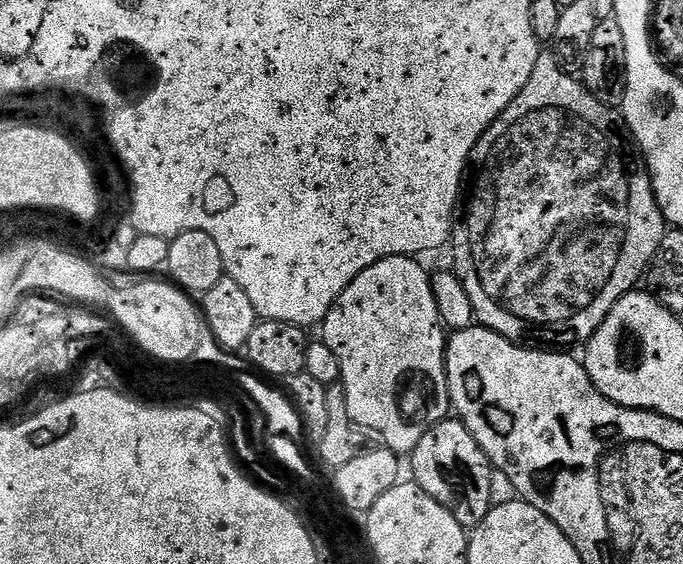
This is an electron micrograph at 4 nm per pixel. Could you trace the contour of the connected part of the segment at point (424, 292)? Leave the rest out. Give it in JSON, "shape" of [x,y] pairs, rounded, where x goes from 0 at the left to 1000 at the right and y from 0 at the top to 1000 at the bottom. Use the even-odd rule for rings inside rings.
{"shape":[[[602,454],[548,465],[548,472],[530,479],[530,486],[507,507],[471,576],[473,606],[489,621],[495,649],[501,649],[498,681],[512,741],[552,775],[561,793],[581,805],[603,803],[637,752],[659,738],[653,580],[637,534],[634,491],[615,465]]]}

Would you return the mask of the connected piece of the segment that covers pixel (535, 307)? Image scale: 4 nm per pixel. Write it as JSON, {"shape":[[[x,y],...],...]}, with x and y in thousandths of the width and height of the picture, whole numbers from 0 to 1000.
{"shape":[[[794,96],[788,103],[782,131],[776,131],[776,145],[764,152],[758,174],[753,174],[753,181],[747,181],[747,188],[741,188],[741,195],[735,195],[731,209],[710,230],[691,270],[688,303],[682,312],[684,324],[691,324],[691,335],[687,340],[684,335],[676,367],[665,385],[659,427],[662,454],[668,459],[665,482],[687,523],[695,566],[707,580],[735,592],[735,599],[742,603],[772,606],[779,613],[813,613],[820,621],[830,619],[830,610],[854,612],[859,606],[903,535],[918,518],[927,516],[936,496],[944,495],[975,410],[975,392],[955,335],[949,294],[919,232],[912,204],[903,193],[876,181],[876,174],[870,174],[870,167],[864,167],[854,147],[837,135],[842,133],[827,124],[813,98]]]}

